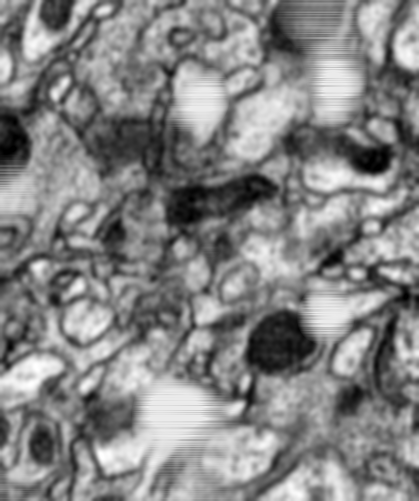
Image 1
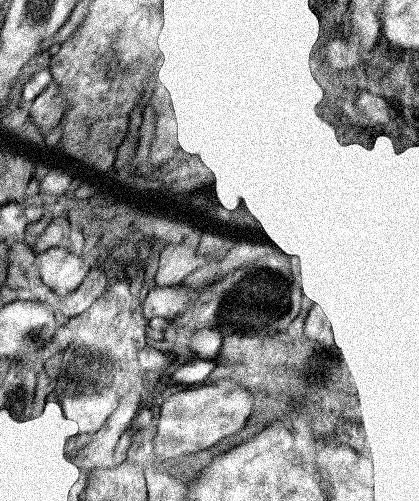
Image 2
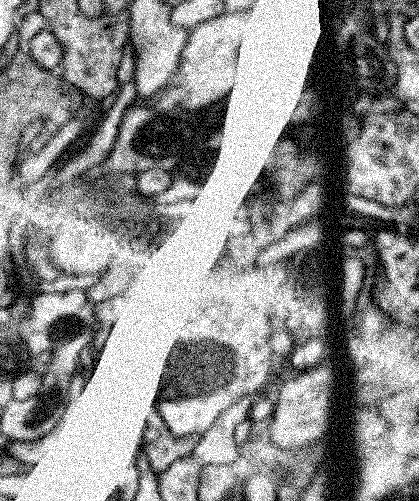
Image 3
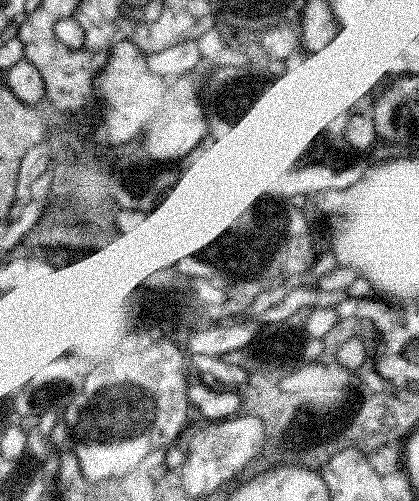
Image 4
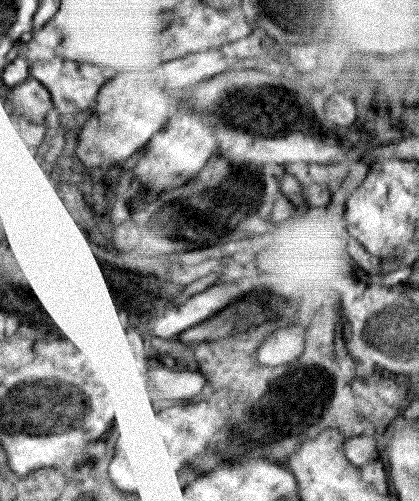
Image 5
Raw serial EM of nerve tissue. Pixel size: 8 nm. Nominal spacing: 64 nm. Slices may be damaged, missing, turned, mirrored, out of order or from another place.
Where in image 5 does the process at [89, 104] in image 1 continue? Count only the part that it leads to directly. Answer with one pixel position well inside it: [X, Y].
[30, 102]

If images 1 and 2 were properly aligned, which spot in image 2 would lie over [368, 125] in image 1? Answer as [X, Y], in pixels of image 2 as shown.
[362, 101]

